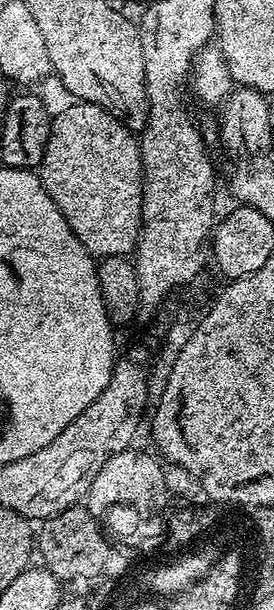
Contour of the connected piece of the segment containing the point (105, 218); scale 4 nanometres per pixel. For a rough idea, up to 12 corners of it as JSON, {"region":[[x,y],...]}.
{"region":[[89,101],[52,118],[40,181],[93,258],[140,238],[140,142]]}

